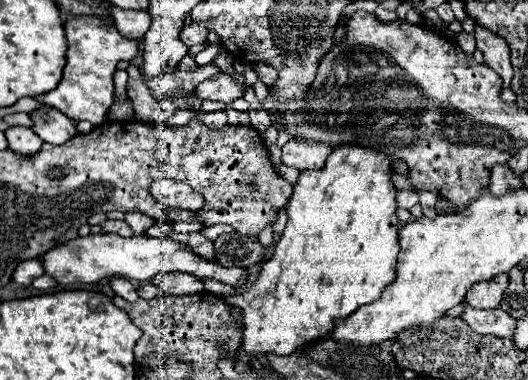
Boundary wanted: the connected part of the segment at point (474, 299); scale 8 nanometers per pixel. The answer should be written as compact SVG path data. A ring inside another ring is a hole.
M498 274L498 278L492 278L490 282L478 282L472 286L466 294L466 302L472 308L498 308L504 290L508 288L508 276Z

